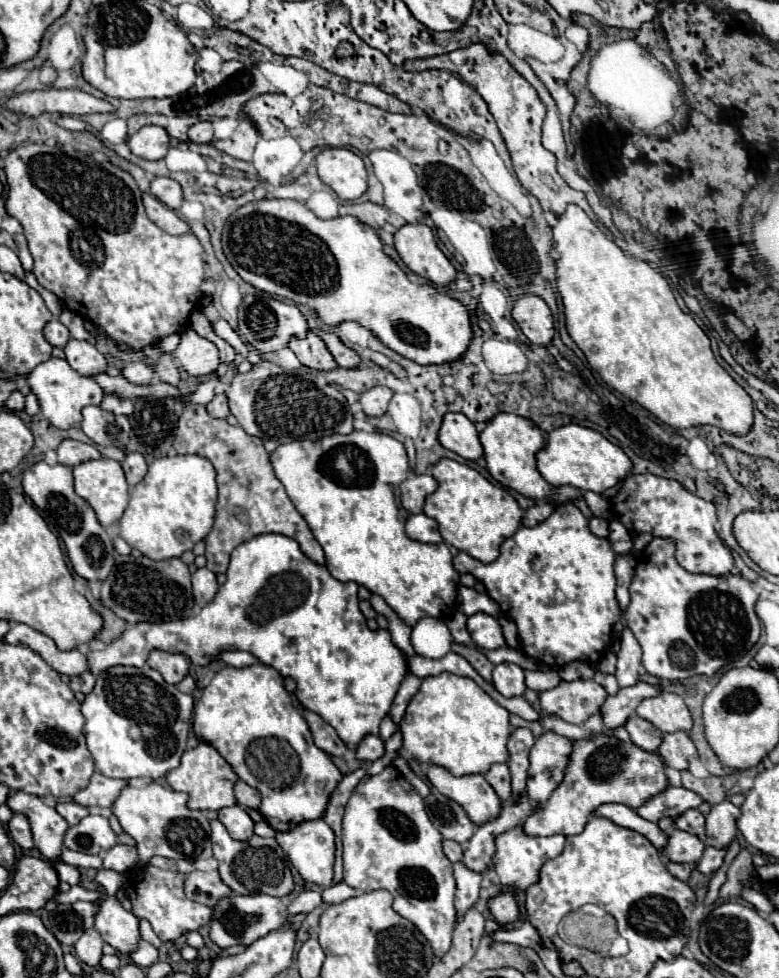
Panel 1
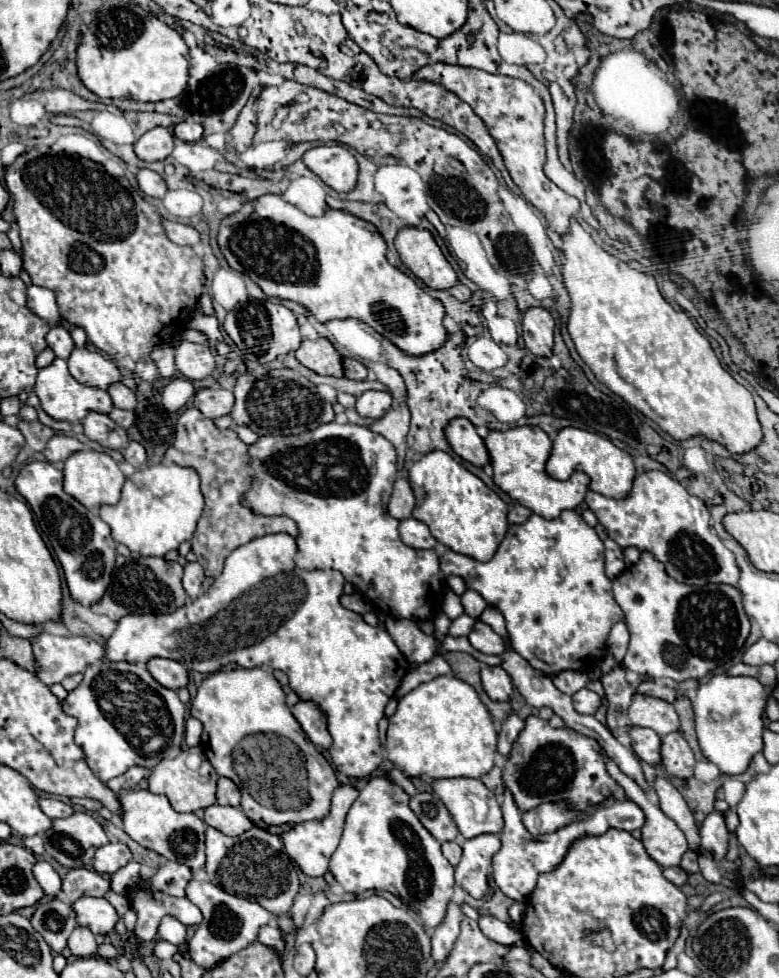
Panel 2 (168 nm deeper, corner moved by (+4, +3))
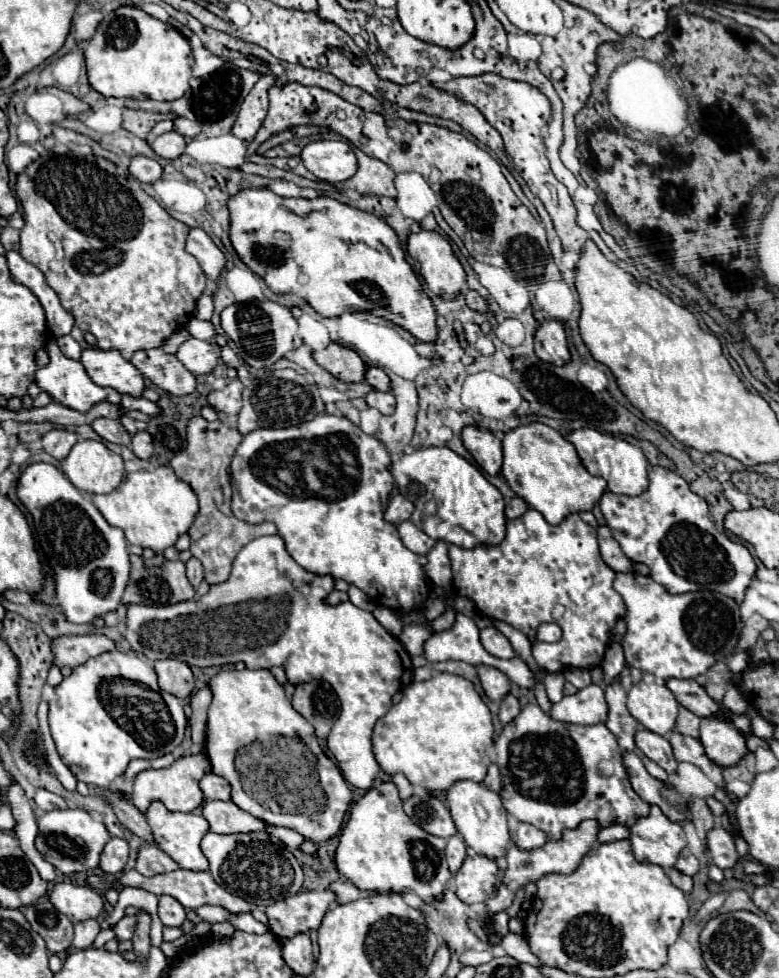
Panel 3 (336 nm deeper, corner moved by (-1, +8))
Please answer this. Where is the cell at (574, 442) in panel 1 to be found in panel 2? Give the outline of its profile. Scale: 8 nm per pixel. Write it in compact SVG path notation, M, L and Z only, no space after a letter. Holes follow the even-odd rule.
M562 428L558 432L556 440L552 442L550 458L546 462L546 472L548 476L556 480L568 480L574 472L584 472L590 476L590 484L588 484L590 490L604 494L604 496L612 496L612 498L626 496L636 476L634 462L624 450L616 448L604 436L588 432L588 430L580 430L580 428Z

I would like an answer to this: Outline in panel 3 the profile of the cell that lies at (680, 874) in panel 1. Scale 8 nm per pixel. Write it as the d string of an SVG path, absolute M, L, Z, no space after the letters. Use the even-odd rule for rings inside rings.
M671 869L671 871L669 871L669 879L671 879L671 883L673 883L677 889L681 889L685 895L691 893L691 889L693 889L693 881L691 881L687 875L679 873L677 869Z

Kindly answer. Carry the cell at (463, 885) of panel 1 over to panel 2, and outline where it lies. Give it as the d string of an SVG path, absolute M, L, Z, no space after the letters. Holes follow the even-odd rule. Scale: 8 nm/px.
M450 902L442 924L432 934L432 958L434 958L434 962L442 962L448 958L448 954L454 948L454 942L458 938L462 918L464 918L462 904Z

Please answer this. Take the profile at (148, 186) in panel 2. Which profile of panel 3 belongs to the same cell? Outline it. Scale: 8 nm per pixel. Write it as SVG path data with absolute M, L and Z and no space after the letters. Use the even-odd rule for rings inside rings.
M135 155L131 159L131 163L129 163L129 173L137 181L151 185L163 175L163 169L161 169L161 165L155 159L149 159L149 157L143 157L143 155Z

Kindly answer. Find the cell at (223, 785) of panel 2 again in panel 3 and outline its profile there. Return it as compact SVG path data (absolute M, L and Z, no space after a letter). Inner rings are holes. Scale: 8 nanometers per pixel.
M215 773L205 775L205 777L199 781L199 787L201 787L203 797L205 797L207 801L213 801L213 799L229 801L229 799L231 799L231 787L229 787L229 783L227 783L223 777L215 775Z

